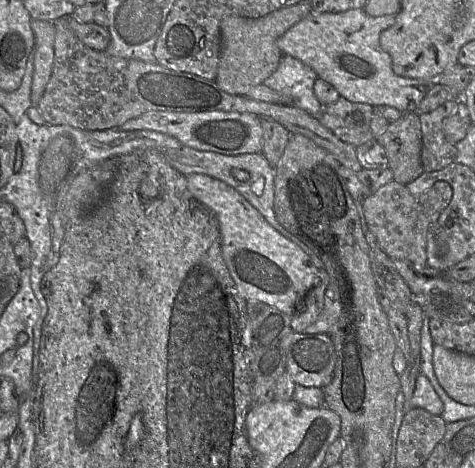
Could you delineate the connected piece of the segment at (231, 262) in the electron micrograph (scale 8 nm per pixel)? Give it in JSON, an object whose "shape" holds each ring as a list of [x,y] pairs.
{"shape":[[[190,174],[186,179],[192,196],[208,206],[216,215],[221,235],[222,257],[240,295],[246,301],[262,301],[292,316],[307,291],[317,282],[317,267],[311,258],[297,244],[272,227],[255,207],[225,182],[206,174]]]}

